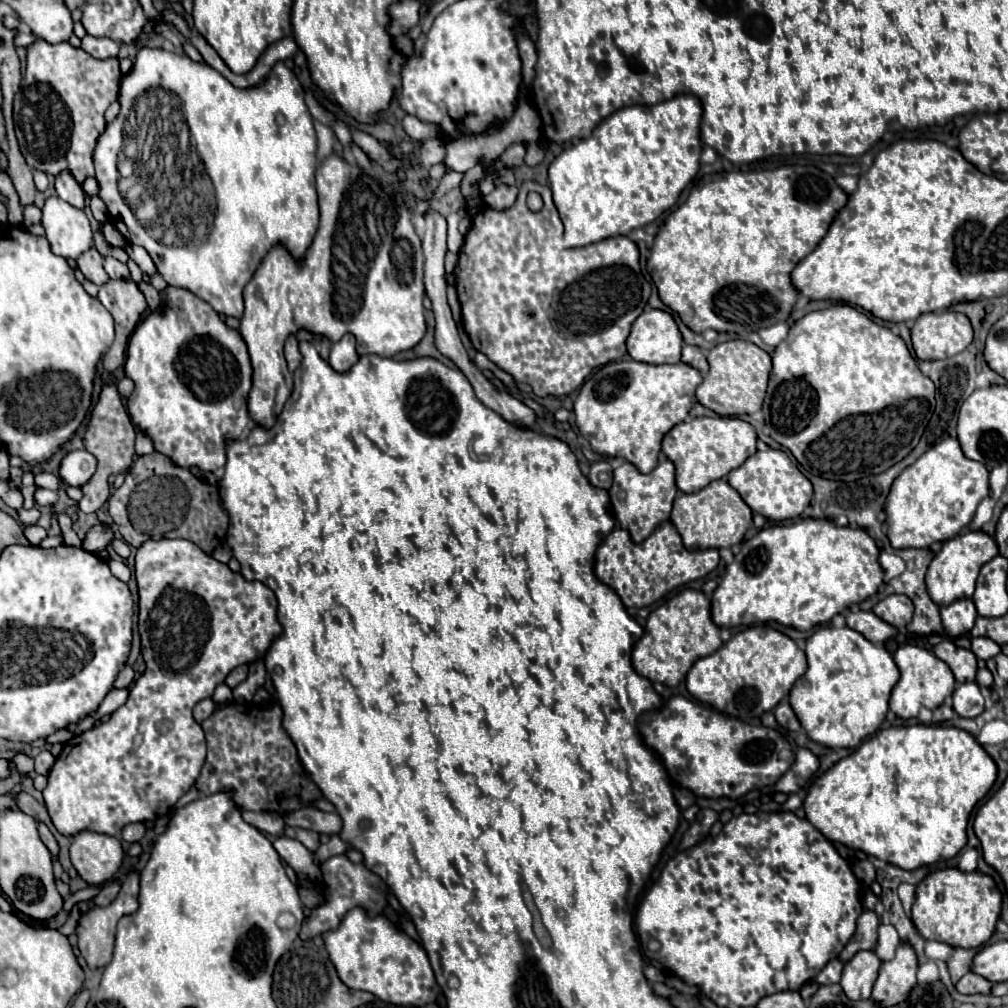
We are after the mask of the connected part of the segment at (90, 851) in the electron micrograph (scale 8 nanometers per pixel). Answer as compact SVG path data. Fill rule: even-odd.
M85 829L71 839L71 863L87 883L105 883L123 863L121 841L117 837Z

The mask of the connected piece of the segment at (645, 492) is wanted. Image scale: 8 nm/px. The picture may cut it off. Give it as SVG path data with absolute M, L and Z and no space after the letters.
M661 459L659 465L651 471L651 473L639 473L631 463L621 463L615 471L613 471L613 485L609 489L609 499L611 499L611 509L613 515L617 519L617 523L629 531L631 539L635 543L641 543L643 539L647 539L647 535L651 535L655 531L655 527L663 521L669 519L671 515L671 507L673 507L673 499L677 495L677 487L675 487L675 467L669 459Z

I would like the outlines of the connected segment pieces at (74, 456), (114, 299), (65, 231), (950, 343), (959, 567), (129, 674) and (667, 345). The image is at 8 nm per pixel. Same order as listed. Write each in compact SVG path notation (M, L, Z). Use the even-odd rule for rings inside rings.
M81 449L81 451L71 451L67 453L67 457L61 463L59 475L61 481L65 485L73 485L73 487L81 487L83 483L87 483L91 479L91 475L95 473L97 467L97 459L95 455L91 455L89 451Z
M109 279L99 287L97 299L105 305L105 309L115 319L115 341L103 357L103 367L113 371L123 365L127 339L131 331L137 327L139 319L143 317L147 303L143 293L135 283L127 283L125 279Z
M49 197L45 201L43 227L55 255L77 259L93 245L91 225L85 211L59 197Z
M923 313L911 329L917 359L949 359L973 341L971 323L963 313Z
M965 531L949 541L943 543L941 551L933 557L927 575L925 575L925 585L927 585L927 593L933 599L935 605L943 607L949 605L957 599L971 599L973 591L975 591L975 581L977 575L981 571L981 567L991 561L997 555L997 547L993 537L989 537L983 531Z
M126 664L124 669L118 674L114 687L117 689L121 689L121 687L129 687L131 683L134 681L135 671L133 668Z
M647 309L641 313L627 337L627 353L643 363L679 363L683 339L677 323L667 311Z

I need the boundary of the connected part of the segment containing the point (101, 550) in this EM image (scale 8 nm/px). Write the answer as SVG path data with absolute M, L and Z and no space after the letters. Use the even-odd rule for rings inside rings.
M97 525L87 533L87 539L83 541L83 547L87 551L95 551L99 557L109 559L107 555L107 545L113 541L113 533L107 525Z

